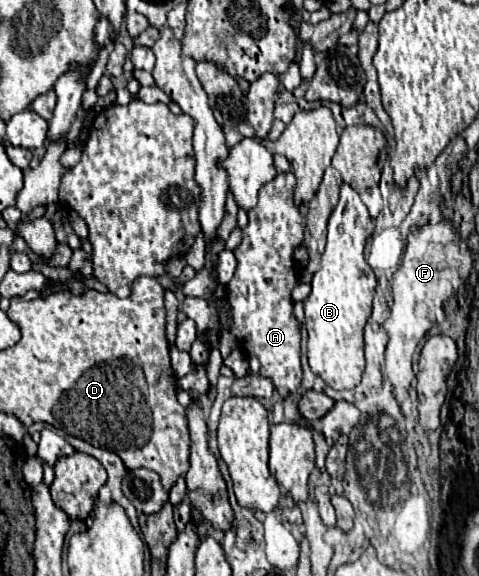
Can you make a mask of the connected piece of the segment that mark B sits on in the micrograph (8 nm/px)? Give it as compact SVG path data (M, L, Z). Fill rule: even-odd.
M342 185L340 201L328 221L328 243L322 253L322 267L312 277L312 293L306 299L308 363L314 375L322 377L332 389L354 389L364 373L362 331L372 311L376 277L364 259L366 239L374 231L374 221L360 195Z

